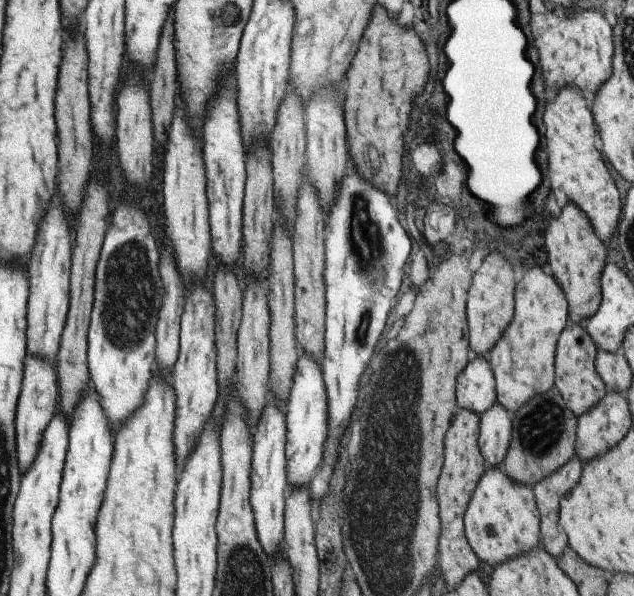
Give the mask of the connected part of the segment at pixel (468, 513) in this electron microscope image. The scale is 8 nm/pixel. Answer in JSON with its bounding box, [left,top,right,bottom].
[463,468,540,567]

